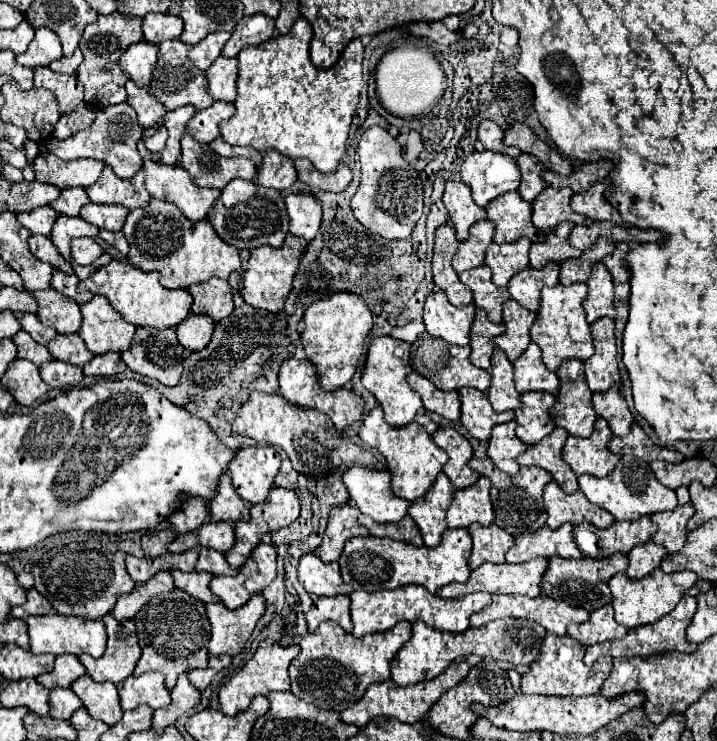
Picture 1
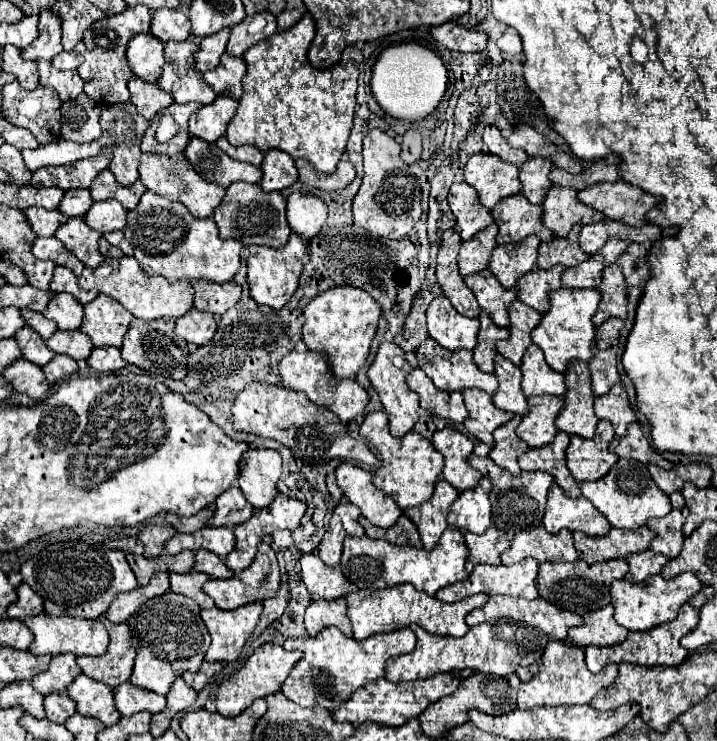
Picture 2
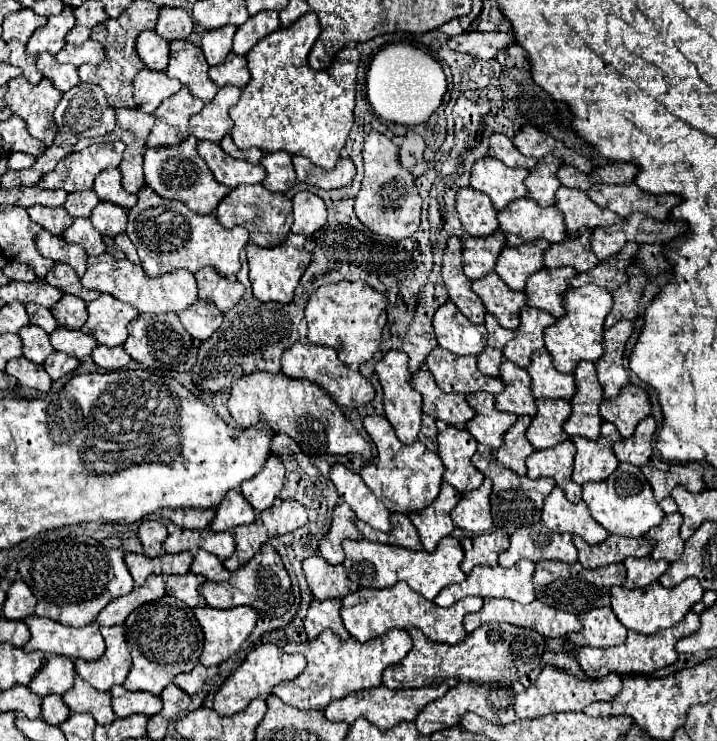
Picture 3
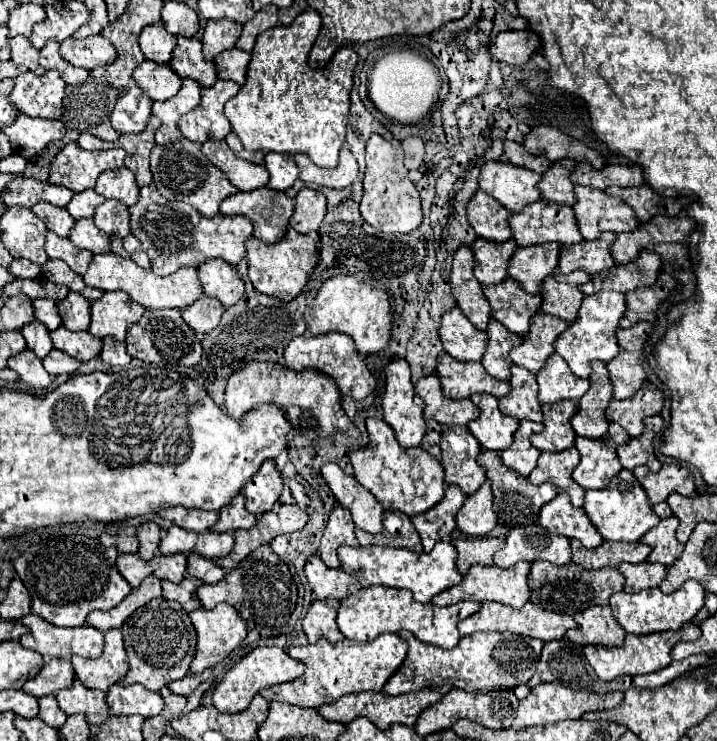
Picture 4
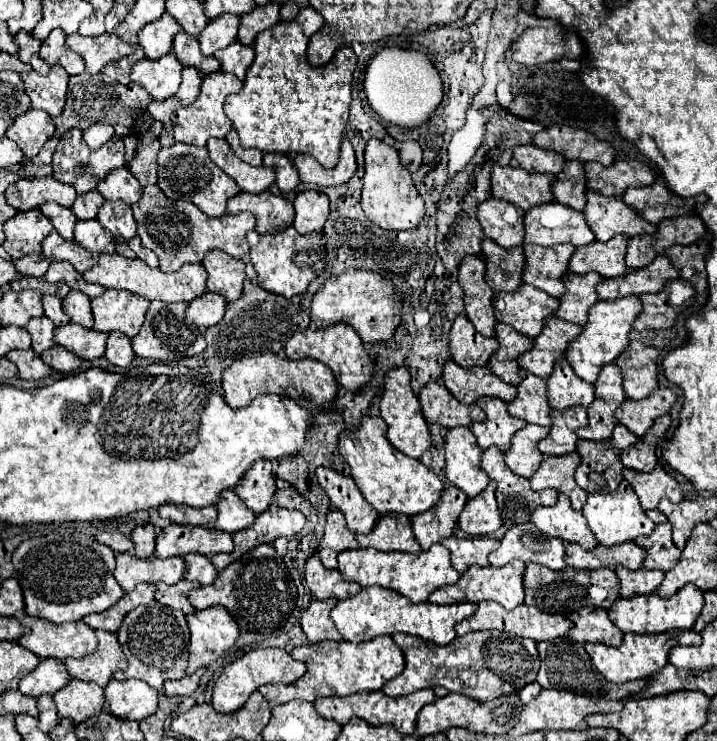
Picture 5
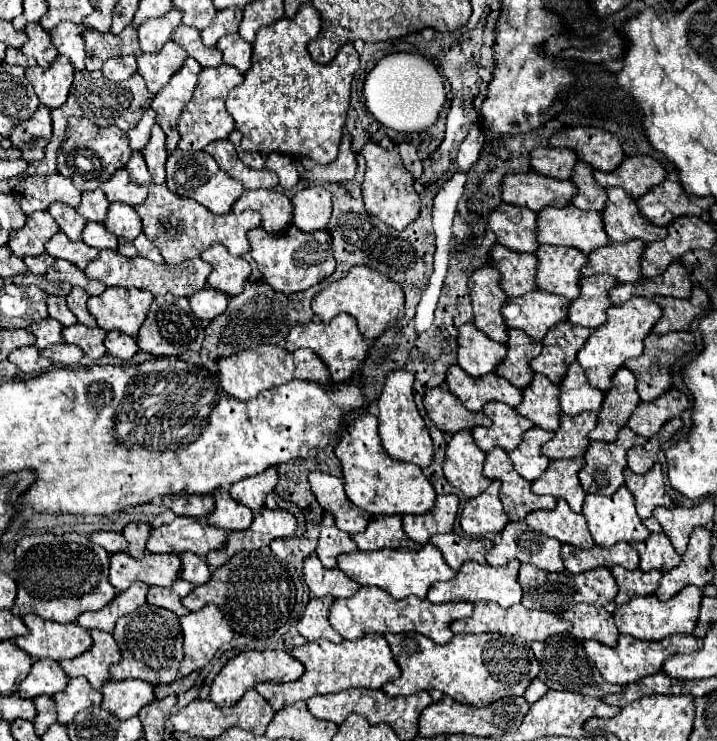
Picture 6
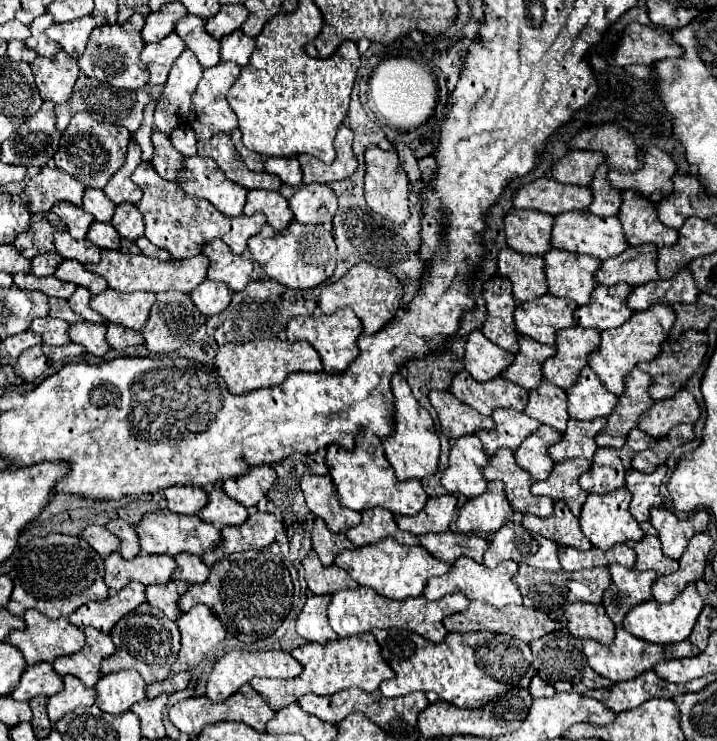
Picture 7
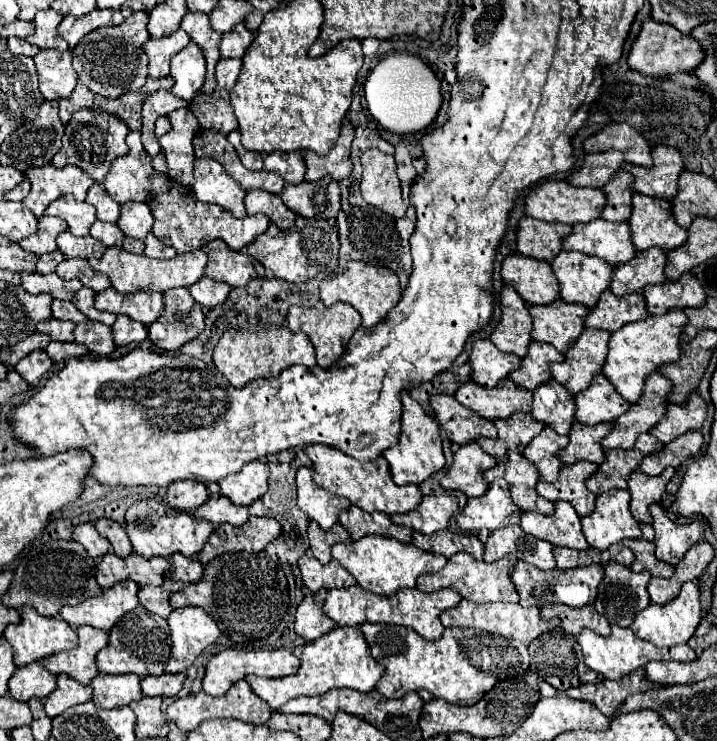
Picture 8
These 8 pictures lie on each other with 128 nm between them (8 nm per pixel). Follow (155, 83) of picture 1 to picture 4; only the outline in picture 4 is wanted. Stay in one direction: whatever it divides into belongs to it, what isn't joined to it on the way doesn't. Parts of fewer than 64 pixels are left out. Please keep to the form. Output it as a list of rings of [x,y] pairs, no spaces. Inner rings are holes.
[[[178,36],[170,66],[180,78],[192,78],[200,86],[206,86],[206,88],[218,80],[216,78],[216,64],[208,62],[202,56],[202,44],[194,36],[192,38]]]

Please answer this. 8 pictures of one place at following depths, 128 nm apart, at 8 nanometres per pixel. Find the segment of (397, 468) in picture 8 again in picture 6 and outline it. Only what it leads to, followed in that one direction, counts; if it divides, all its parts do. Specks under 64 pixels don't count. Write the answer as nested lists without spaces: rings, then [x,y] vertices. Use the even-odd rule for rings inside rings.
[[[394,370],[386,376],[380,400],[378,400],[378,424],[380,424],[380,438],[382,438],[382,446],[386,450],[386,454],[396,460],[396,462],[412,462],[416,466],[430,466],[434,460],[434,444],[432,438],[426,430],[424,418],[420,416],[416,404],[414,404],[414,396],[412,396],[412,384],[414,384],[414,376],[412,372],[400,372]]]

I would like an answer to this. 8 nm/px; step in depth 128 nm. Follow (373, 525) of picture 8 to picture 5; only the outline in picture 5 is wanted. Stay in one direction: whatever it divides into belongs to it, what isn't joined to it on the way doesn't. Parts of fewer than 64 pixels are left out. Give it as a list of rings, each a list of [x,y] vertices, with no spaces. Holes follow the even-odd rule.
[[[394,514],[394,518],[398,520],[396,528],[390,530],[384,522],[384,518],[380,518],[376,522],[376,526],[372,528],[370,534],[356,534],[356,540],[362,548],[376,548],[376,550],[384,550],[384,552],[412,552],[418,554],[422,548],[420,544],[416,544],[416,538],[412,534],[410,528],[410,520],[404,514]]]

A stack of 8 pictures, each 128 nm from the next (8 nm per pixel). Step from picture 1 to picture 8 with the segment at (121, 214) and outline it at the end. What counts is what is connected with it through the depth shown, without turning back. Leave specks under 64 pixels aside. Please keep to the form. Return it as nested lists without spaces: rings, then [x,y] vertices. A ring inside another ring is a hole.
[[[124,202],[122,204],[122,216],[118,220],[120,230],[130,236],[144,240],[144,236],[152,230],[152,212],[146,202]]]

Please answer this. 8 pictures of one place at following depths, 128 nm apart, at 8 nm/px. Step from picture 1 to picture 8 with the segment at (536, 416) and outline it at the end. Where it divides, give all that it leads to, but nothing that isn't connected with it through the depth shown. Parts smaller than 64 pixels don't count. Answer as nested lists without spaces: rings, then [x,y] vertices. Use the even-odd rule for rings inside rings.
[[[574,422],[570,430],[570,444],[558,452],[558,458],[568,466],[576,464],[580,460],[588,460],[594,464],[604,462],[604,448],[602,448],[602,438],[614,428],[612,422],[602,422],[596,426],[584,426],[580,422]]]

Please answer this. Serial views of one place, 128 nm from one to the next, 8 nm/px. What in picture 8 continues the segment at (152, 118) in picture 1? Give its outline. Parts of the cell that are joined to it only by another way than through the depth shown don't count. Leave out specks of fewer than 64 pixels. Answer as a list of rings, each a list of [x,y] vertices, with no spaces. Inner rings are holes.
[[[176,30],[170,36],[162,38],[150,38],[144,44],[144,52],[150,58],[150,76],[162,78],[170,74],[170,58],[178,54],[182,48],[186,48],[190,42],[190,36],[184,30]]]

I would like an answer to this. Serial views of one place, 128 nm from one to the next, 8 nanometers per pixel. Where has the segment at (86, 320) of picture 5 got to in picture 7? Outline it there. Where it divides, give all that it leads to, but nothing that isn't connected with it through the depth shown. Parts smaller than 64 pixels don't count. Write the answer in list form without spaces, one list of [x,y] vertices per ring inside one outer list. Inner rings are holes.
[[[78,288],[72,296],[70,296],[70,308],[74,310],[74,312],[78,312],[80,316],[84,316],[84,320],[88,320],[88,322],[104,322],[104,316],[100,316],[98,312],[94,312],[92,308],[90,308],[90,292],[88,292],[88,288]]]

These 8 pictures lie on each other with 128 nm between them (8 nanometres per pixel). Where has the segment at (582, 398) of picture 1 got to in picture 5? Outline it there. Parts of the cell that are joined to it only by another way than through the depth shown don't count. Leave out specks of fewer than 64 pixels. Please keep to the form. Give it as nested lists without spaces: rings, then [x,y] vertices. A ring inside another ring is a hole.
[[[608,364],[602,368],[598,380],[596,380],[596,400],[592,408],[588,408],[588,426],[578,430],[578,438],[588,438],[588,440],[608,440],[612,436],[614,426],[618,424],[614,412],[628,400],[624,386],[622,386],[622,376],[620,368],[616,364]]]

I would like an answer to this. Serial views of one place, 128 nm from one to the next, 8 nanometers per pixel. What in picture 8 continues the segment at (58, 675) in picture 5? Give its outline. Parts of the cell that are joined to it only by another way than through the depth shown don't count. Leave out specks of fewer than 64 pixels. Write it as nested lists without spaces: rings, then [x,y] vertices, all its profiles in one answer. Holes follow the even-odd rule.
[[[32,662],[18,672],[8,682],[8,694],[14,700],[28,702],[30,698],[46,698],[56,688],[56,676],[50,674],[40,662]]]

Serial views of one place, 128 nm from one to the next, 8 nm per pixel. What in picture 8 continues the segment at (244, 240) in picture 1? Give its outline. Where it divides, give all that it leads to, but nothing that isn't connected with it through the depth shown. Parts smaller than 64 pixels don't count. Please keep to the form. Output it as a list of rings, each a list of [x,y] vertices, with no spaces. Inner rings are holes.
[[[248,190],[244,204],[246,204],[248,214],[262,212],[270,218],[270,222],[274,222],[282,230],[292,228],[292,224],[296,220],[296,214],[284,206],[282,198],[278,194],[270,194],[266,190]]]

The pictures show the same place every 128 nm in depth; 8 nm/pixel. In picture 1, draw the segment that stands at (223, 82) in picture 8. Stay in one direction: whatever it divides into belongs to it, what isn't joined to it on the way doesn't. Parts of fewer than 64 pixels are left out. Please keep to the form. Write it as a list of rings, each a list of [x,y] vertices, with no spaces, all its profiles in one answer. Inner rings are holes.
[[[214,102],[210,108],[198,110],[192,120],[188,122],[186,132],[190,136],[196,136],[198,142],[202,144],[210,144],[214,138],[220,136],[218,124],[222,120],[228,120],[234,116],[234,104],[230,102]]]

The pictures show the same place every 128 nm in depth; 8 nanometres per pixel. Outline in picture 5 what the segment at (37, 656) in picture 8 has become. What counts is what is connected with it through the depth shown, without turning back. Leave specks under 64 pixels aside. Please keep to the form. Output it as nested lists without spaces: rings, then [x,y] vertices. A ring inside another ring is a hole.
[[[22,616],[20,622],[28,626],[30,632],[24,634],[18,644],[34,652],[38,658],[84,658],[98,646],[94,630],[84,622],[52,624],[48,620],[32,616]]]

